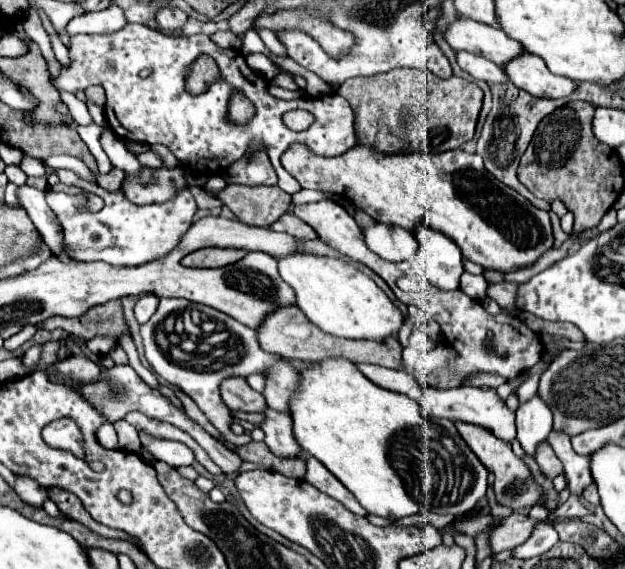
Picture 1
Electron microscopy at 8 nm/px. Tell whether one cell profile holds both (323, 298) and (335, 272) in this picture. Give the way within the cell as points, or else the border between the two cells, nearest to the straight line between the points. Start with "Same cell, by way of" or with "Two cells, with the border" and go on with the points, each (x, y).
Same cell, by way of (326, 285)

